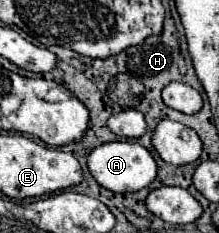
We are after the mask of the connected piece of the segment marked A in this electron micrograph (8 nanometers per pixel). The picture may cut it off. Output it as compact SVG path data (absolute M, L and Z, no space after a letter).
M108 142L94 148L88 156L88 168L96 182L112 192L136 192L146 188L158 174L154 156L138 142Z

